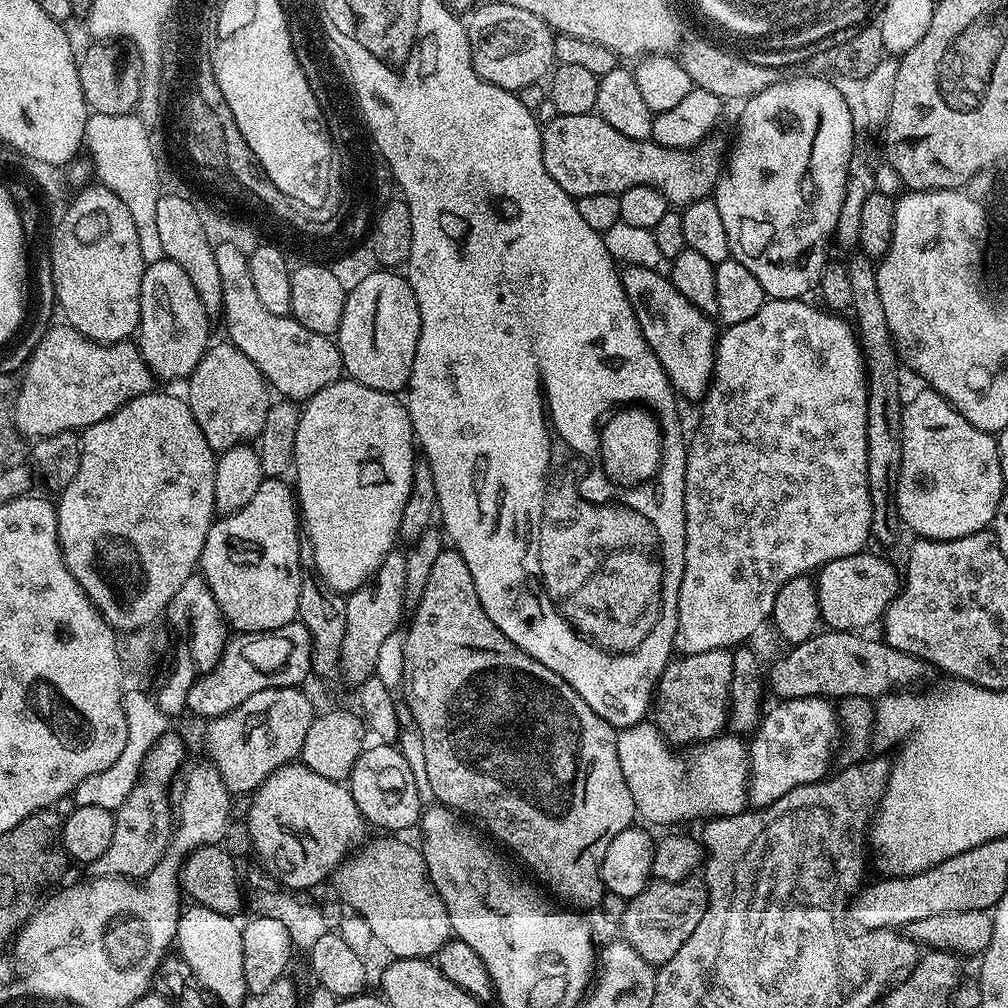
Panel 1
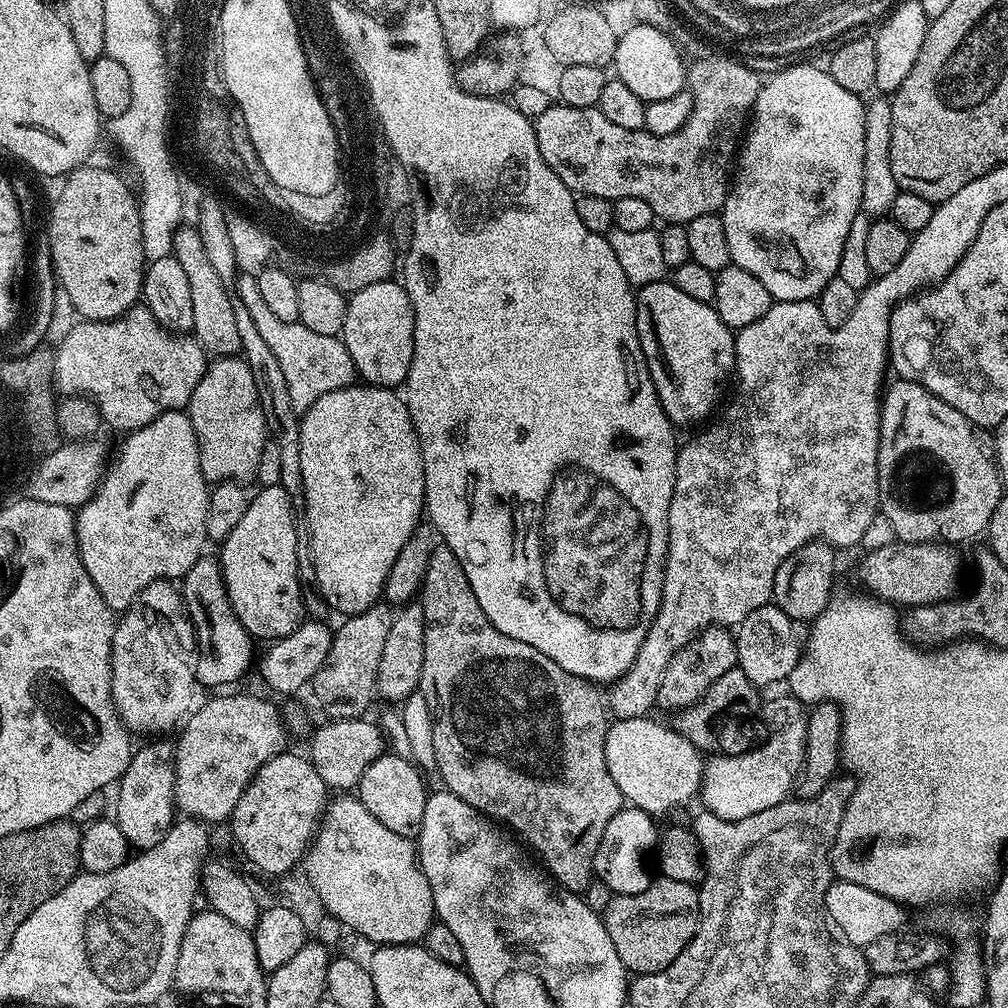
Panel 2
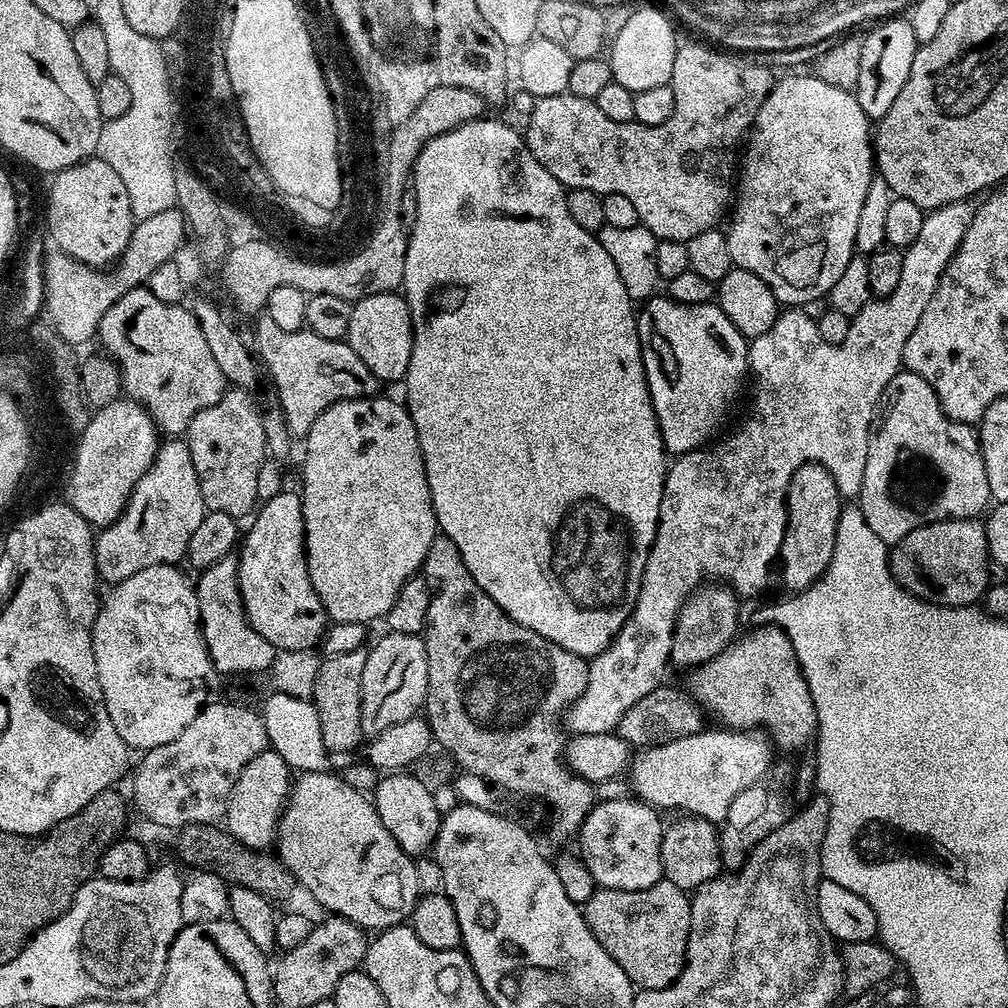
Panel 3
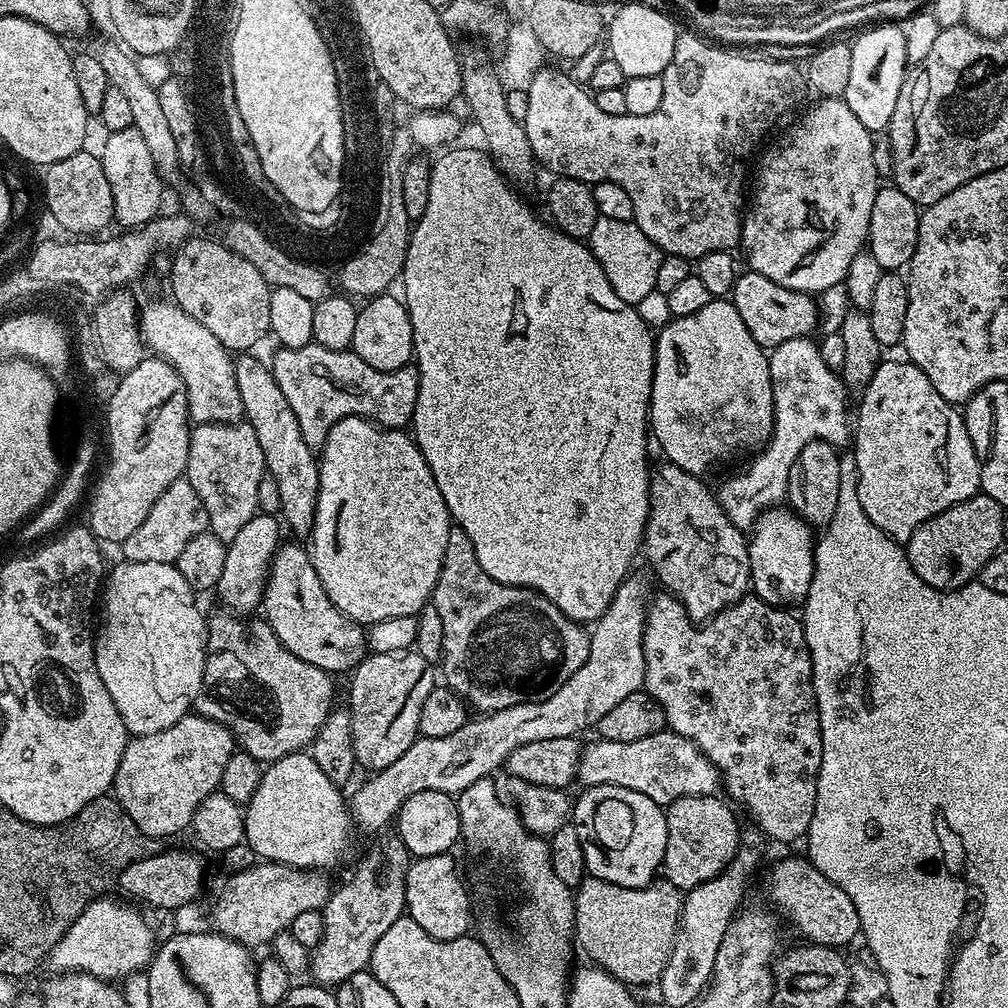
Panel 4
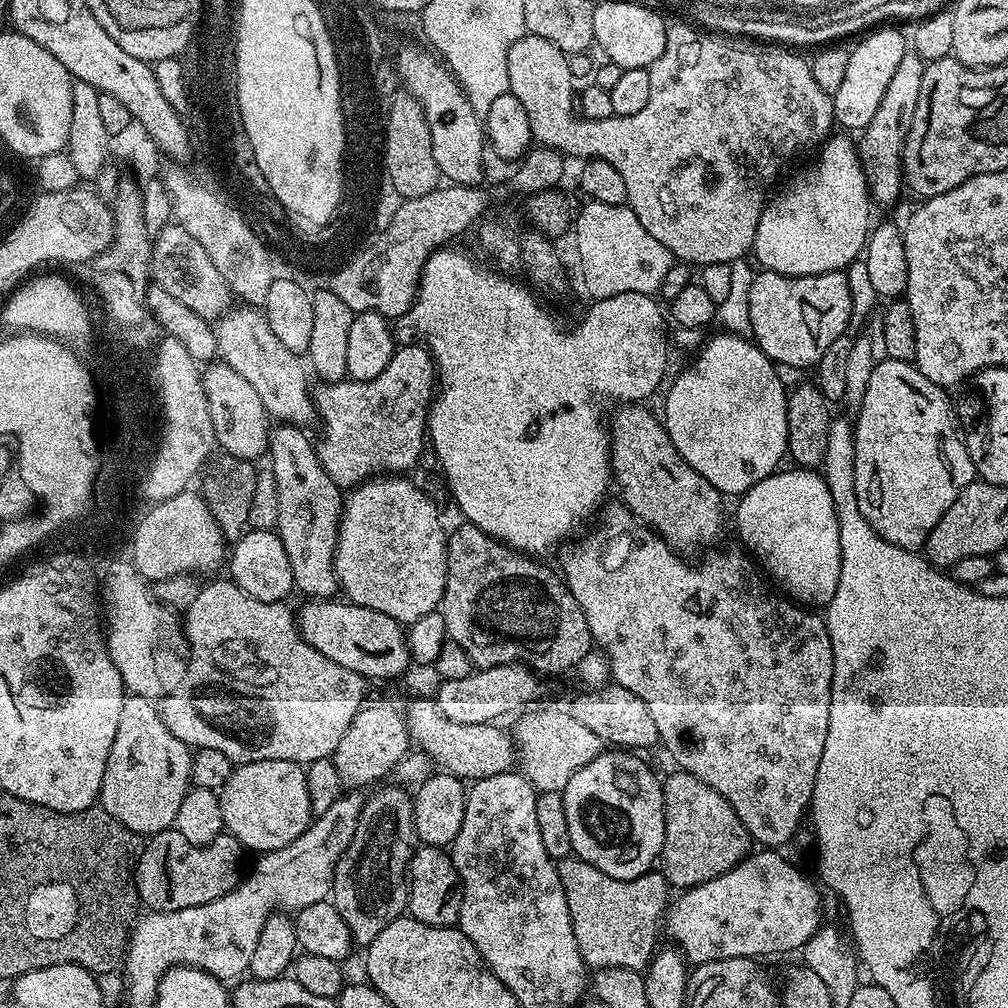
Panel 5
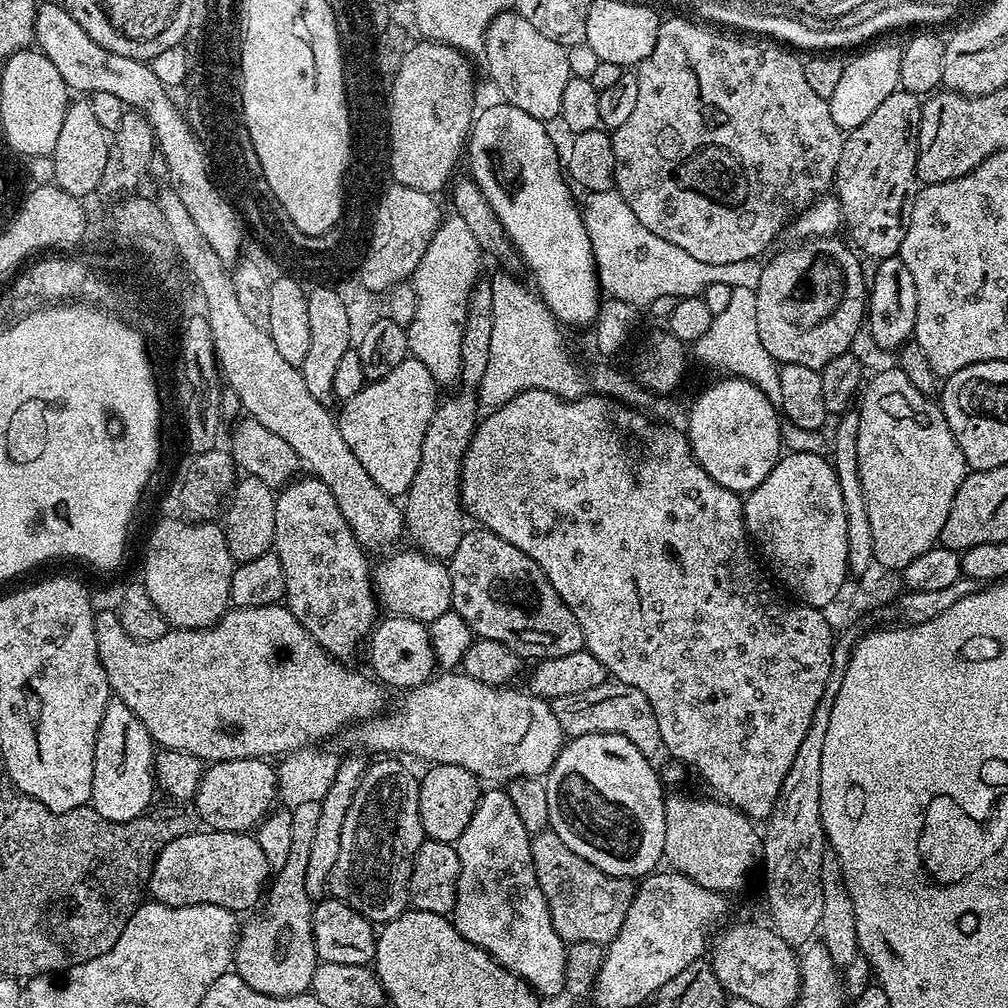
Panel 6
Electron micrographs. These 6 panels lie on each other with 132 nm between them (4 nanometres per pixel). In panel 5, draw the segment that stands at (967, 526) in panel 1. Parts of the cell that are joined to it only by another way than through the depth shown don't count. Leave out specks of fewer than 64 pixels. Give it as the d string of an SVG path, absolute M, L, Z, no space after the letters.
M881 359L870 374L865 396L854 416L856 473L854 486L858 510L872 529L886 542L909 550L923 549L930 530L950 510L954 498L977 479L976 467L954 423L954 404L949 393L907 360Z

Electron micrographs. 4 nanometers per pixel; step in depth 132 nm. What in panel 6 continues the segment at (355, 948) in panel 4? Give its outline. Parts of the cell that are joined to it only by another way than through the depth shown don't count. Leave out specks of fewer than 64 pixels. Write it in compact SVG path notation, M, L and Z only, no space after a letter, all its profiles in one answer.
M403 759L375 760L367 765L342 825L341 849L330 877L330 892L373 925L383 926L409 907L412 863L426 837L420 821L418 776L403 764Z

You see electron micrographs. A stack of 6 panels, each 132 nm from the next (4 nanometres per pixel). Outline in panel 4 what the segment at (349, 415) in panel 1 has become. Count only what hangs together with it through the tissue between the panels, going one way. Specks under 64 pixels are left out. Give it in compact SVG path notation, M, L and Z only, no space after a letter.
M343 416L330 430L324 447L319 449L318 463L320 481L316 499L316 522L310 533L310 555L314 570L318 570L318 582L322 582L322 590L326 590L330 602L334 602L334 606L338 606L342 614L346 614L361 626L382 622L382 618L416 616L431 601L438 574L442 570L442 554L446 554L446 538L454 527L454 521L442 498L442 490L438 490L438 482L434 482L434 474L415 439L407 431L383 428L381 424L375 424L373 420L363 420L361 416Z

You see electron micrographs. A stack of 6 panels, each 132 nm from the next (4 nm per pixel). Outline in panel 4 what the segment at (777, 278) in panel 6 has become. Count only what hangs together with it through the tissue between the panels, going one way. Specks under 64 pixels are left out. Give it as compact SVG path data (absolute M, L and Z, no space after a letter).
M741 271L732 287L730 299L738 314L742 314L746 330L754 334L754 342L758 342L766 350L771 350L782 342L790 342L794 338L811 337L812 331L817 331L818 304L809 293L778 286L778 282L770 282L770 278L757 272Z

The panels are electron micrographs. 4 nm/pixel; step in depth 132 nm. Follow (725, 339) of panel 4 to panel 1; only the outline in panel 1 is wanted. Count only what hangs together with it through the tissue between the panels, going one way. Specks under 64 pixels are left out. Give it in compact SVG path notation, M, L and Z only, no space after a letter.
M647 264L627 265L620 272L620 281L638 318L638 326L672 383L672 388L683 399L685 396L693 402L699 401L712 381L718 339L717 325L690 302L686 302L686 298L678 294L671 279L665 273L663 276L655 267Z

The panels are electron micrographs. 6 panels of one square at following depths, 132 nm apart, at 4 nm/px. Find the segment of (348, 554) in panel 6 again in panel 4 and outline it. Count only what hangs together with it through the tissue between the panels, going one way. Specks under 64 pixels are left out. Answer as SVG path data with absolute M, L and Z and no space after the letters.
M240 354L234 360L234 378L238 378L238 395L242 397L243 419L254 430L262 445L262 458L267 475L278 482L278 495L282 498L279 515L292 532L307 537L316 522L316 499L320 466L317 453L302 439L298 418L290 410L290 402L282 394L282 386L274 378L271 367L256 354Z

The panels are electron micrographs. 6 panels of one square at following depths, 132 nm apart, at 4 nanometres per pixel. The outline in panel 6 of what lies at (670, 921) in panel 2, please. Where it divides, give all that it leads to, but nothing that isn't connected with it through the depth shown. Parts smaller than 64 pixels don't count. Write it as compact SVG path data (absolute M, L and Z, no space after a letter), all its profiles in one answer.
M551 830L532 836L532 857L538 884L542 886L558 934L568 944L594 942L607 946L626 922L626 912L630 910L637 885L629 877L611 876L586 862L586 858L578 858Z

